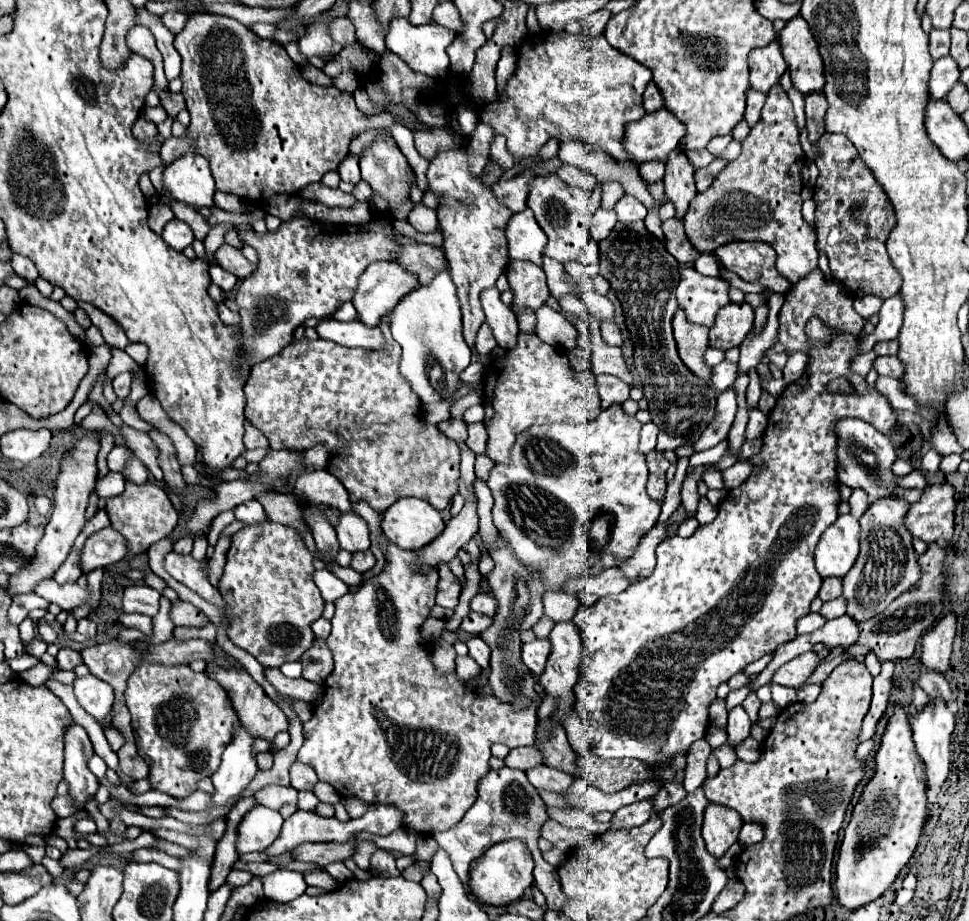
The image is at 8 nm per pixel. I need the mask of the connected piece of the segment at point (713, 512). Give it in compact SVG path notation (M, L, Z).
M701 497L695 519L697 519L701 525L707 525L707 523L711 523L715 517L717 517L717 509L707 501L707 497Z

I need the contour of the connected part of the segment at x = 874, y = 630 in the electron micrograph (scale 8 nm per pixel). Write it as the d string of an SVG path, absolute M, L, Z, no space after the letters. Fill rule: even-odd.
M929 545L929 549L919 557L919 565L923 569L923 577L915 587L905 591L899 599L895 599L879 617L865 621L859 625L859 643L869 645L879 661L885 659L909 659L915 653L915 645L919 637L939 621L943 611L943 587L945 587L945 549L935 545ZM919 609L919 611L917 611Z

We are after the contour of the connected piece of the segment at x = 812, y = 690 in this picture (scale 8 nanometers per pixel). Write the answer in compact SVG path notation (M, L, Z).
M805 685L797 691L797 695L799 695L801 703L813 703L817 699L819 691L821 691L821 685Z

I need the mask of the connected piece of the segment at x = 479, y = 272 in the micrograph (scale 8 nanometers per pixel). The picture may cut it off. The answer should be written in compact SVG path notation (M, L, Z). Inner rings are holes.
M457 141L457 147L451 151L441 151L427 169L429 189L441 193L441 205L437 207L439 229L445 235L445 255L449 261L451 279L457 287L457 297L463 315L463 335L469 347L475 345L475 335L483 325L483 309L479 295L483 289L493 287L497 277L505 271L509 261L507 253L507 239L505 239L505 225L511 217L511 211L503 207L491 187L485 187L479 177L473 177L467 167L467 153Z

